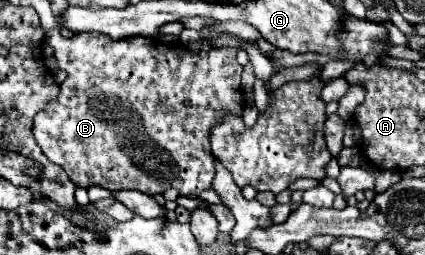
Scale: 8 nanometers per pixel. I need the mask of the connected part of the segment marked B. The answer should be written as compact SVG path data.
M48 28L46 30L46 40L48 44L54 48L54 58L58 62L58 66L62 70L68 72L68 78L60 84L60 94L56 100L52 100L36 118L34 118L34 138L38 142L38 146L42 148L42 152L46 154L46 158L58 166L62 166L70 180L76 186L88 188L92 184L98 184L110 192L116 190L124 190L124 188L134 188L140 190L144 194L154 196L154 186L176 186L178 192L182 192L184 196L196 198L198 192L212 188L212 152L210 152L210 130L212 124L218 122L222 116L226 116L228 112L234 114L242 114L242 104L244 104L244 94L240 88L240 74L242 74L242 66L236 60L236 48L220 48L220 46L212 46L208 42L172 42L178 46L164 46L166 42L158 40L158 38L146 38L146 36L132 36L132 38L124 38L124 40L112 40L106 34L100 32L80 32L74 34L72 38L62 38L58 28Z

